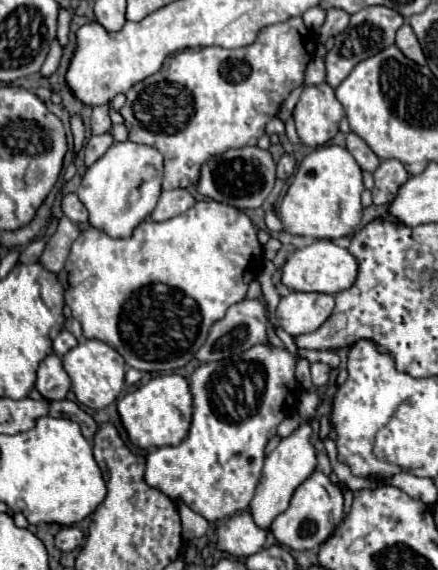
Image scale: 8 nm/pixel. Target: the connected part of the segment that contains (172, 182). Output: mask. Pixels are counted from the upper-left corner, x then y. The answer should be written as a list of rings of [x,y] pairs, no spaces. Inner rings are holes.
[[[292,17],[288,21],[264,27],[256,43],[250,47],[184,49],[170,59],[168,67],[136,83],[126,93],[126,105],[120,109],[120,113],[126,119],[130,141],[150,145],[164,155],[164,189],[190,187],[196,183],[202,163],[206,163],[212,155],[258,143],[258,139],[264,135],[266,123],[276,117],[290,91],[304,83],[306,65],[314,51],[314,33],[304,25],[302,17]]]

